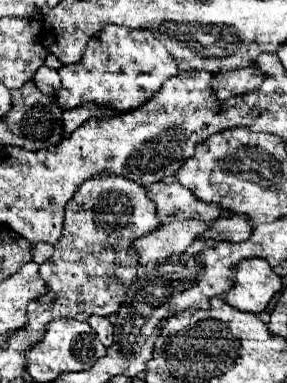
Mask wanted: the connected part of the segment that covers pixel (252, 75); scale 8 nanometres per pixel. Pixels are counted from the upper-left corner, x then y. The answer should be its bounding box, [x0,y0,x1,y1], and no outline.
[212,66,266,104]

